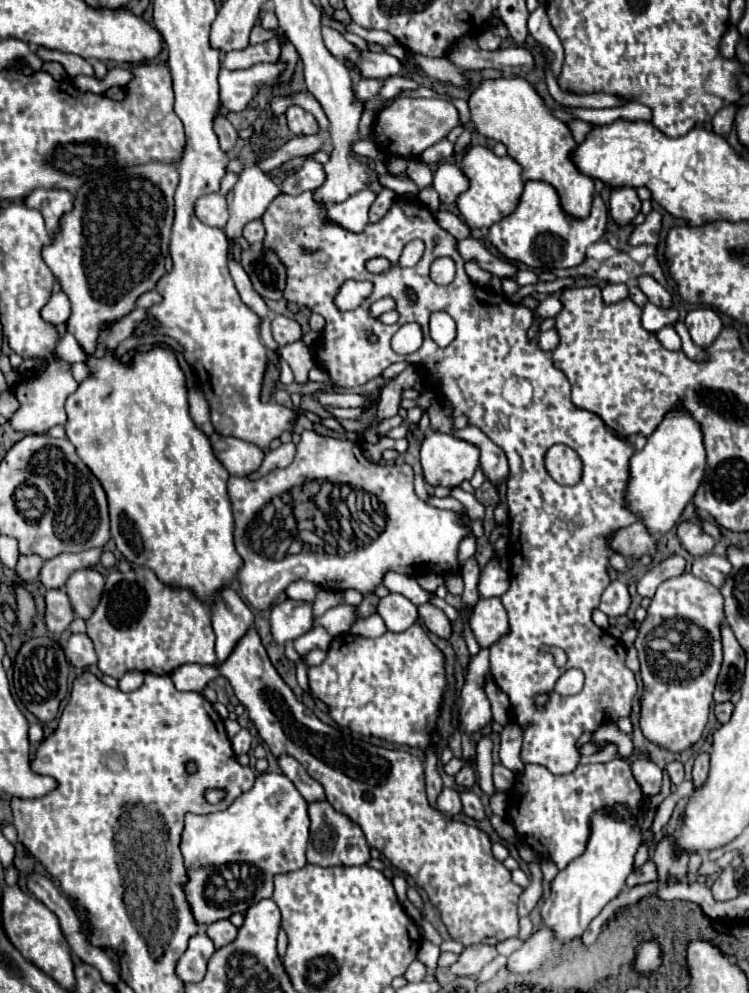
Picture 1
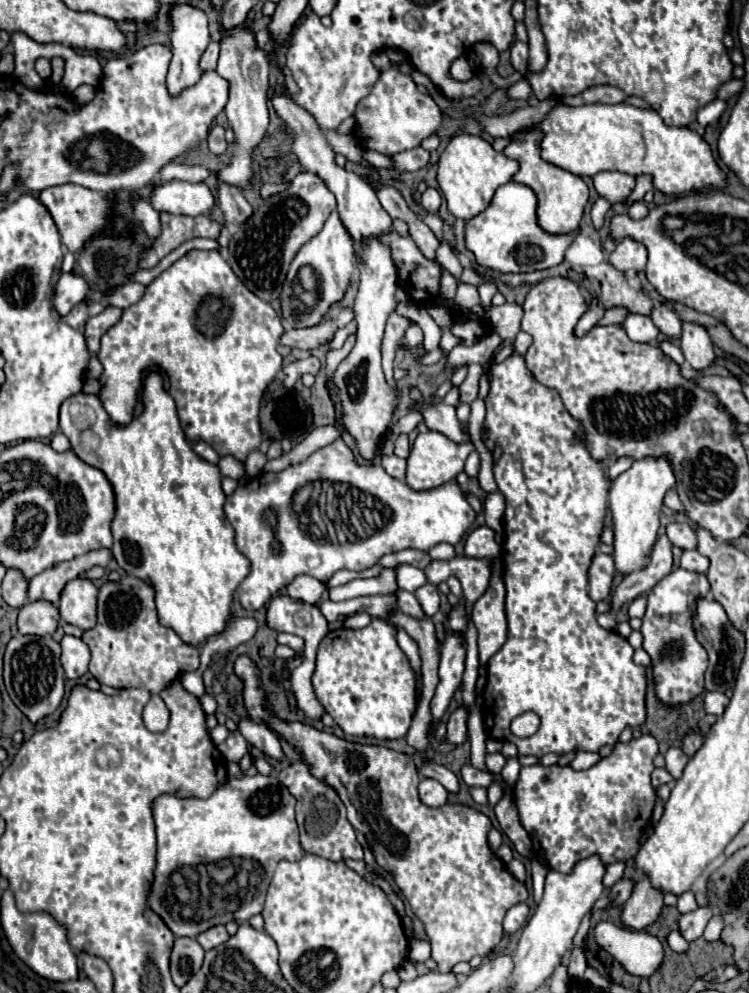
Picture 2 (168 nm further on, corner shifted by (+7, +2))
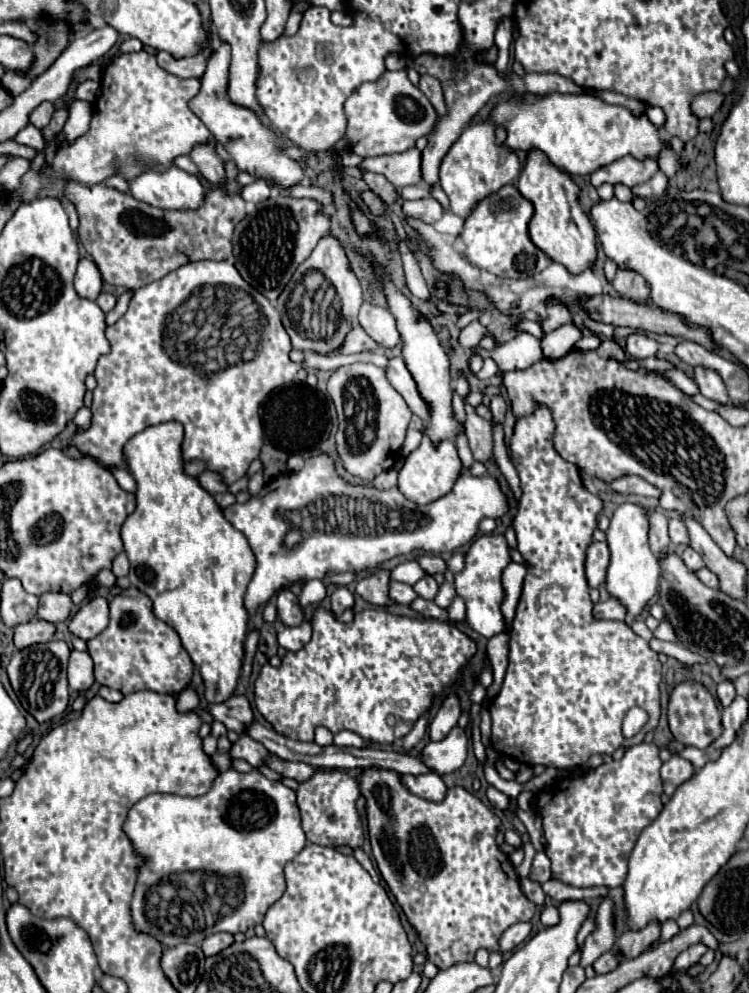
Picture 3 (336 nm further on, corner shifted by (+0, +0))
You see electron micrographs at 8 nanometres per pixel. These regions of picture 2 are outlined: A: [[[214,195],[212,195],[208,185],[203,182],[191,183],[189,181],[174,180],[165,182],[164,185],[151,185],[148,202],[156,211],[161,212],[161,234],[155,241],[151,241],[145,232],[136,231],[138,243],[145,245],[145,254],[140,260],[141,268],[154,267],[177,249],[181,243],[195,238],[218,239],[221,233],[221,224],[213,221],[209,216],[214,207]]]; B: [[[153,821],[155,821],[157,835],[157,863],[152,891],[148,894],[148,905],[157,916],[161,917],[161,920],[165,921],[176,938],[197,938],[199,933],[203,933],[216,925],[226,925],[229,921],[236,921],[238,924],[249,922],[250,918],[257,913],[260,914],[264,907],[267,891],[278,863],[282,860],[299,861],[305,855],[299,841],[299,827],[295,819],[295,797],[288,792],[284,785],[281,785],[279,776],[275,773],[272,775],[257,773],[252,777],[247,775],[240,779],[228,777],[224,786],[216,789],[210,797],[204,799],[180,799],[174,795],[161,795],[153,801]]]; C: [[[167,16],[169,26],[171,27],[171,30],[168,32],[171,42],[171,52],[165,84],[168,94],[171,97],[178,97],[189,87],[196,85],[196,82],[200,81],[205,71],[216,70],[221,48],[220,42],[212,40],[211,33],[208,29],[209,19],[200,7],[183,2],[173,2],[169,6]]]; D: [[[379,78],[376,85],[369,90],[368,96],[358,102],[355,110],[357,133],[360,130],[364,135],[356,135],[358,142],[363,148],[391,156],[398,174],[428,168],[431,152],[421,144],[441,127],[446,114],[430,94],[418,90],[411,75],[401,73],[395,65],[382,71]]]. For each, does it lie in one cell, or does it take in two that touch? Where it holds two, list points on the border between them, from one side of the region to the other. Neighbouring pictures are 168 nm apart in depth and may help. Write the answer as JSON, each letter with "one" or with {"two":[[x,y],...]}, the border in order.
{"A":{"two":[[161,212],[177,215],[208,216]]},"B":"one","C":{"two":[[212,40],[199,58],[199,66],[204,71]]},"D":{"two":[[420,146],[408,148],[391,156]]}}

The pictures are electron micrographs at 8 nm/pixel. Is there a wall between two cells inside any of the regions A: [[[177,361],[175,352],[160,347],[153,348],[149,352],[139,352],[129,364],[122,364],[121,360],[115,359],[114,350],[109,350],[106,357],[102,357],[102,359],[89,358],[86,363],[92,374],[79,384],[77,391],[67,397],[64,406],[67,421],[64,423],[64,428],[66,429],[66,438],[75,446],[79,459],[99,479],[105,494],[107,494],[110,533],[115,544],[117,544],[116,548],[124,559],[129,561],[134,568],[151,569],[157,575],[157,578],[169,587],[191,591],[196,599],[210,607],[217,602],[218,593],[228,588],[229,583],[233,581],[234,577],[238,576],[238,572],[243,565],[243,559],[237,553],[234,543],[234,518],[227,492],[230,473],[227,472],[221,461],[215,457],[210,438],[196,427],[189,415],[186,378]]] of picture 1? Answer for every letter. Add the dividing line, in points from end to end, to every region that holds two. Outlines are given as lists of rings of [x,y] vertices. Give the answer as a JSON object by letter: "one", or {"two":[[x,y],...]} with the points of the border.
{"A":"one"}

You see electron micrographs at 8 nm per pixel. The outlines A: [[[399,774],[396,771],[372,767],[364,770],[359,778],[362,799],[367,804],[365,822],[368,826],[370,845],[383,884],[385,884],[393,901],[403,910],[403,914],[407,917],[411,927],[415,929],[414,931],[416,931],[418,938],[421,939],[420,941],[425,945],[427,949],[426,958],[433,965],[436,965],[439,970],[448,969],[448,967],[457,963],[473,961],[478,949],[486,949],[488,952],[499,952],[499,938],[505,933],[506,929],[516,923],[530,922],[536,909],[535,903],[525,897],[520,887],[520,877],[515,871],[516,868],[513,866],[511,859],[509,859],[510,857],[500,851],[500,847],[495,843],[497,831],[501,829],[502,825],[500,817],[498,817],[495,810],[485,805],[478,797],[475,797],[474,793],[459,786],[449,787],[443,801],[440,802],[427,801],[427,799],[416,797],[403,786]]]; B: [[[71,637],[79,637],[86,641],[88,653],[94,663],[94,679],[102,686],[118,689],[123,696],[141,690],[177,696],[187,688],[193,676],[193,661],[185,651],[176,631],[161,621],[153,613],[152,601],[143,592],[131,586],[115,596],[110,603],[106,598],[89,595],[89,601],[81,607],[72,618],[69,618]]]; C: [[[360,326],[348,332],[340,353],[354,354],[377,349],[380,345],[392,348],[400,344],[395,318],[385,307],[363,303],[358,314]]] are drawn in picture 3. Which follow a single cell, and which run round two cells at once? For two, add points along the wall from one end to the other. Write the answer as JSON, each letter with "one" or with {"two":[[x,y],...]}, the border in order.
{"A":"one","B":{"two":[[108,603],[109,621],[107,625],[86,642]]},"C":{"two":[[359,326],[370,336],[380,344]]}}

